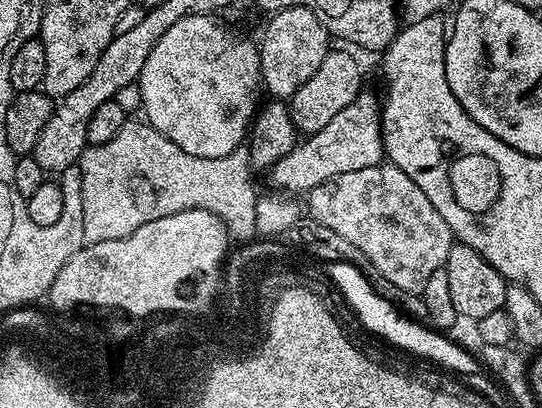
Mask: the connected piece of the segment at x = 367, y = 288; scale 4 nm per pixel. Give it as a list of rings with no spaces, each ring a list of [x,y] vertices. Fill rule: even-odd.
[[[330,262],[324,268],[325,277],[330,284],[341,294],[345,302],[350,306],[359,322],[374,335],[386,340],[387,345],[398,349],[408,355],[422,359],[426,358],[440,366],[445,371],[455,375],[470,378],[476,373],[481,373],[482,366],[476,359],[460,345],[448,339],[441,331],[431,328],[429,325],[415,320],[400,311],[392,302],[386,300],[370,285],[365,271],[354,268],[345,262]],[[422,357],[422,358],[421,358]]]

